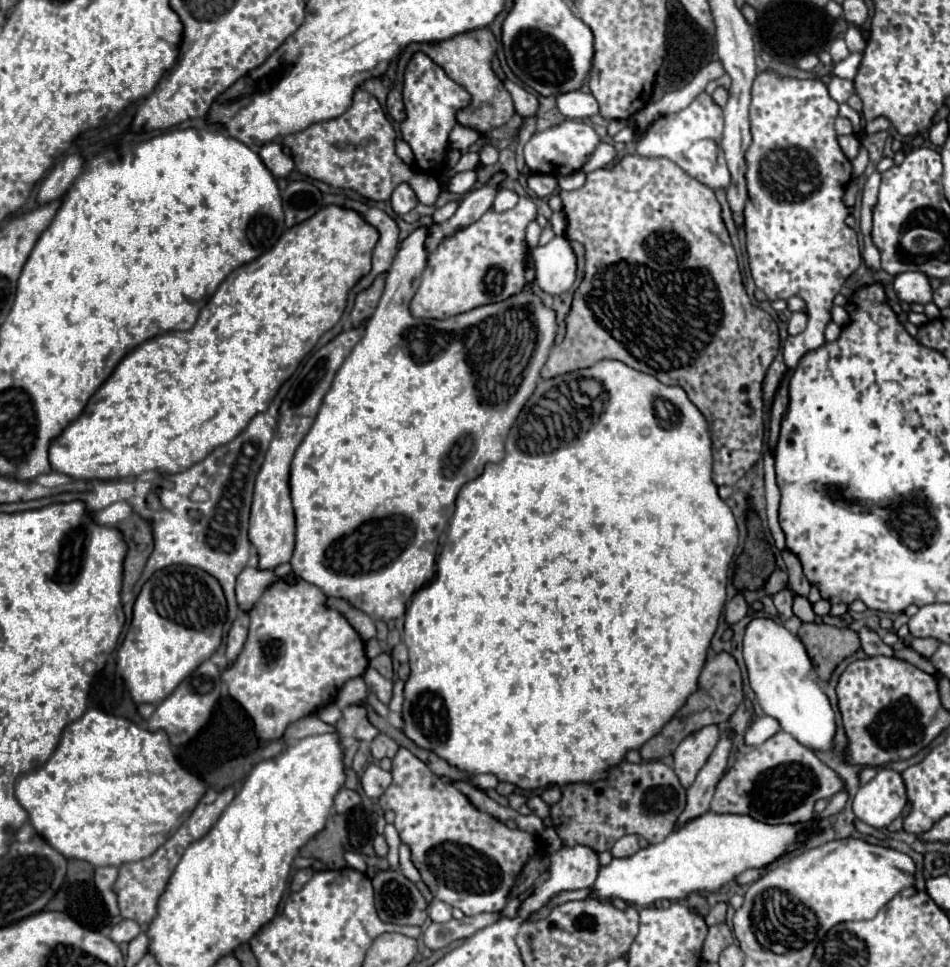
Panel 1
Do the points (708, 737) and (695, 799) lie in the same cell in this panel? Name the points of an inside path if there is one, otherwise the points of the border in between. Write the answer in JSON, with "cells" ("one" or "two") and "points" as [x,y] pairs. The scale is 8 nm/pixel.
{"cells":"two","points":[[686,790],[692,786],[700,769],[706,765],[708,759],[714,754],[714,749],[716,749],[721,736]]}

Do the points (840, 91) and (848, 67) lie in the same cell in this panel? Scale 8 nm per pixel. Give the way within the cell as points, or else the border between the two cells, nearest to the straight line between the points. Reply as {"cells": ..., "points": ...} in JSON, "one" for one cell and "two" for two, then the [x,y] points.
{"cells":"two","points":[[827,86],[830,84],[830,81],[834,77],[839,77],[840,79],[853,80]]}

